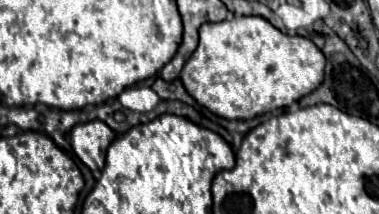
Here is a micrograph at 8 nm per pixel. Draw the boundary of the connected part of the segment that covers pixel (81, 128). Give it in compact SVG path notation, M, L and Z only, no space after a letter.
M104 121L78 123L70 131L70 145L76 157L88 169L102 169L106 161L106 149L114 139L114 131Z

